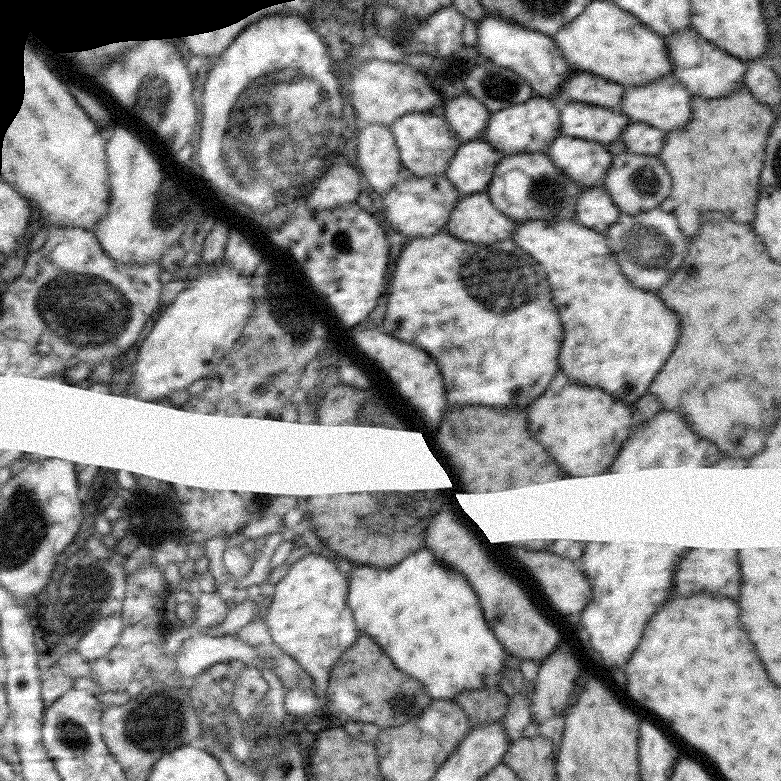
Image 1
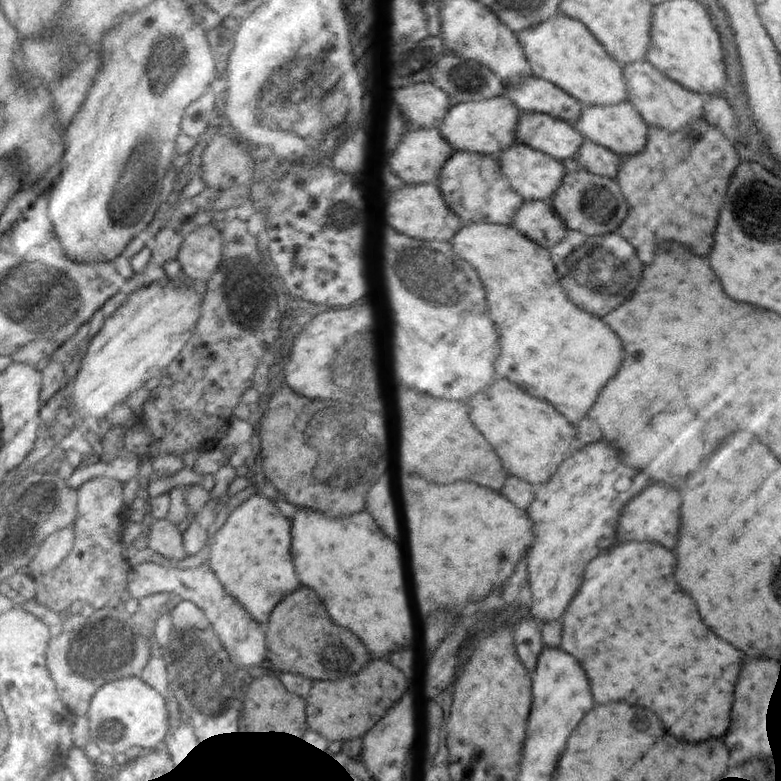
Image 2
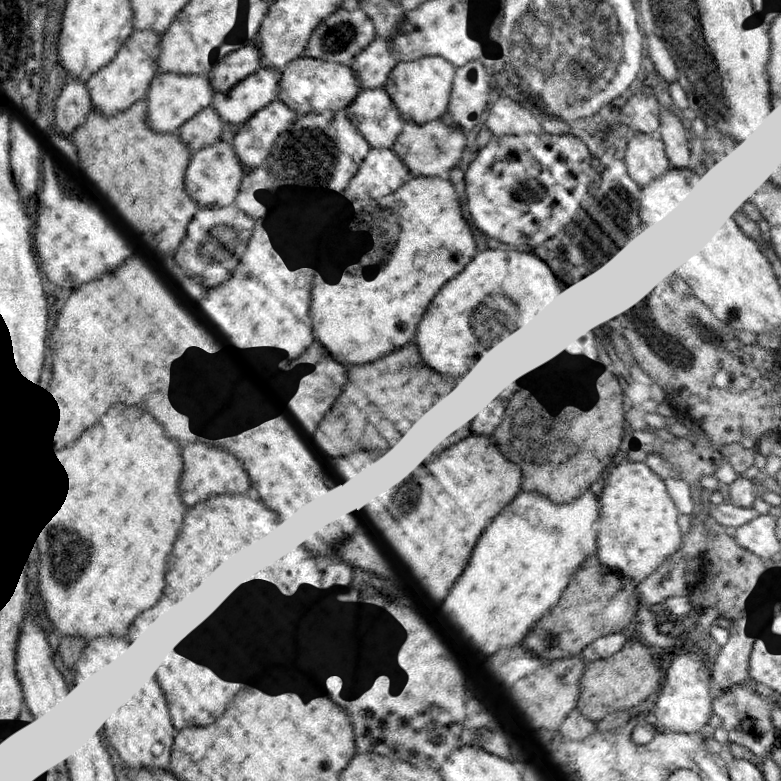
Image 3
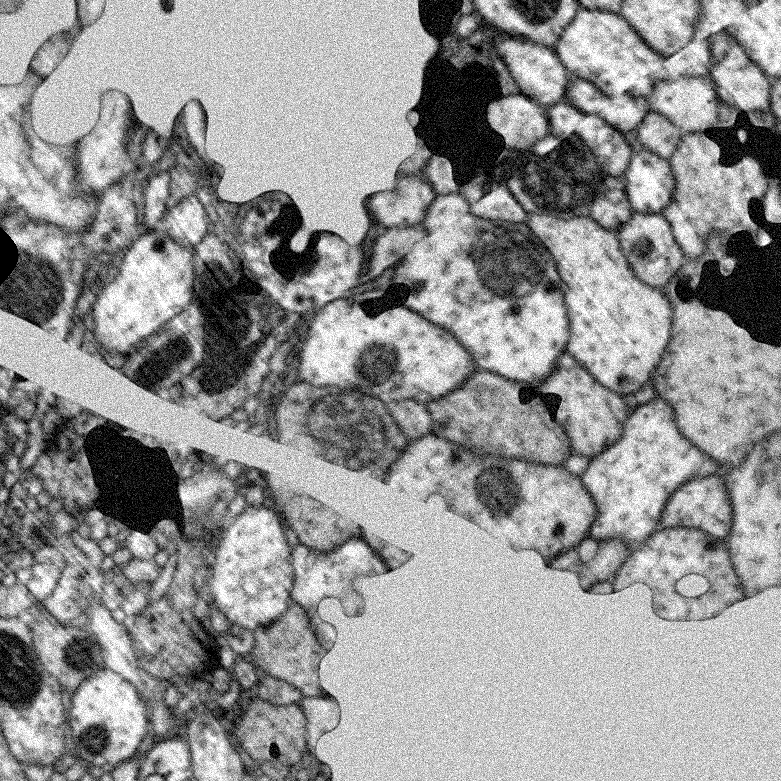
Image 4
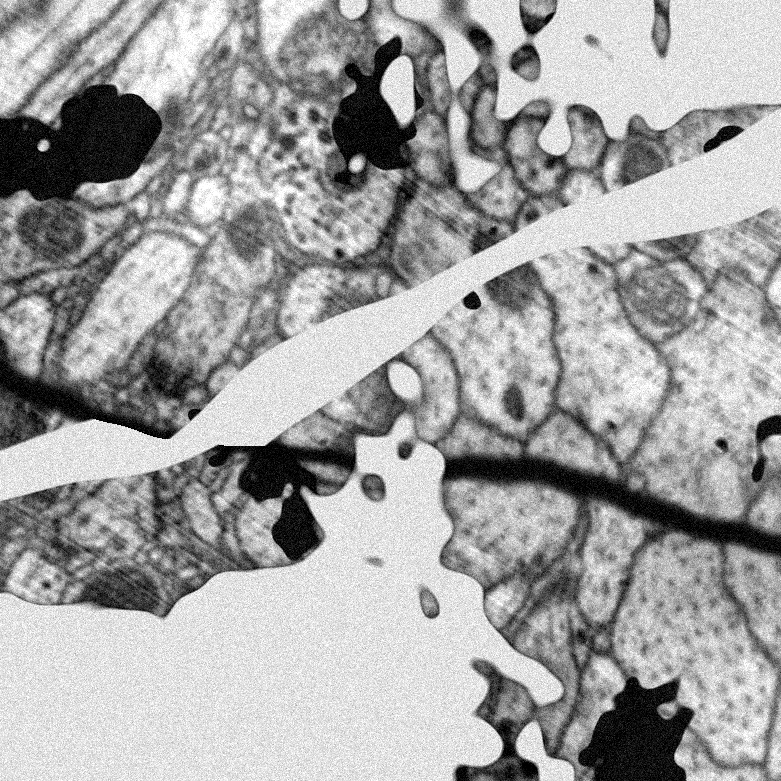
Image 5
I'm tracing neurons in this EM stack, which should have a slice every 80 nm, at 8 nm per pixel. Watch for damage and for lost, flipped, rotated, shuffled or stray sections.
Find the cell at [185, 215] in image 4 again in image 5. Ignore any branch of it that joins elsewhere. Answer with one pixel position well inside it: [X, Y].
[208, 200]

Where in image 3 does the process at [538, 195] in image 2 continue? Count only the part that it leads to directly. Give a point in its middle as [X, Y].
[252, 146]

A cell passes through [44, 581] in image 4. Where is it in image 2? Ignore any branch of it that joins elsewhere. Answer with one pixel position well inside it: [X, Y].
[58, 546]

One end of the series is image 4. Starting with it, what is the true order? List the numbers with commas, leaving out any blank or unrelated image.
4, 3, 1, 2, 5

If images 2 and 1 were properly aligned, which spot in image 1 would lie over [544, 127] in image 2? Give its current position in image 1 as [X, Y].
[578, 115]

